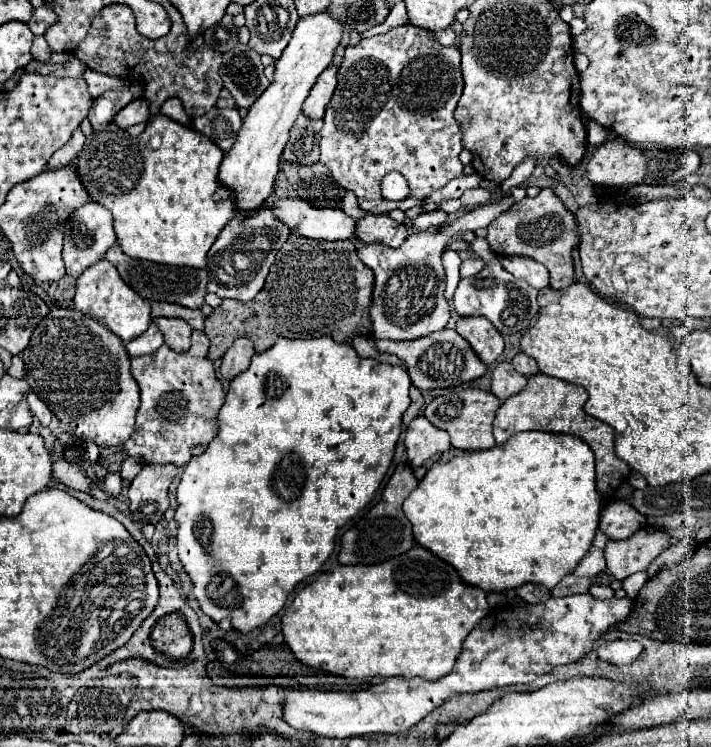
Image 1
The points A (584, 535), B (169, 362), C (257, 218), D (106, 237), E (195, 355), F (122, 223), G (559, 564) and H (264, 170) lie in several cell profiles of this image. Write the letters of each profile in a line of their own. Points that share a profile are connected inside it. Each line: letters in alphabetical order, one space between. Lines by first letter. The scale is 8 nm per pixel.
A G
B E
C
D
F
H

